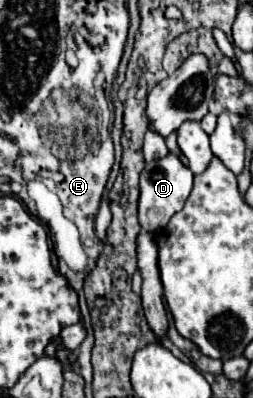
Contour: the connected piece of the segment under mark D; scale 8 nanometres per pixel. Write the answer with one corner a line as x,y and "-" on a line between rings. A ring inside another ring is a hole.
166,156
164,160
156,160
144,166
140,174
140,206
138,206
138,222
142,230
156,234
160,232
170,218
182,210
190,190
192,190
192,178
194,174
174,156

